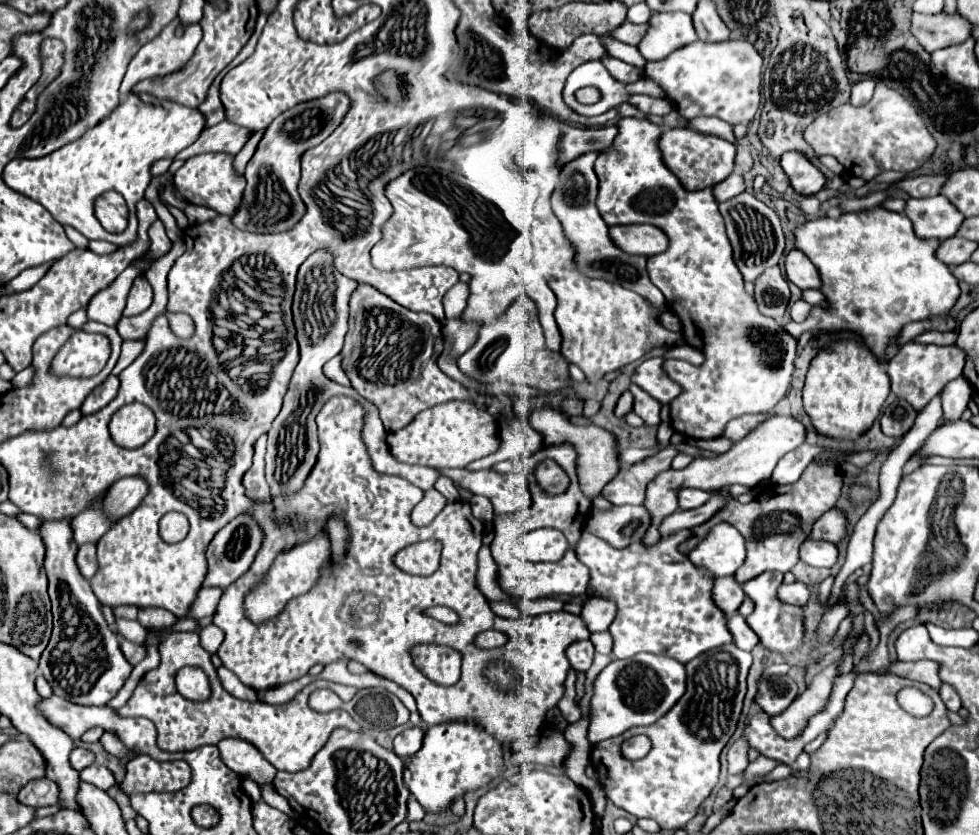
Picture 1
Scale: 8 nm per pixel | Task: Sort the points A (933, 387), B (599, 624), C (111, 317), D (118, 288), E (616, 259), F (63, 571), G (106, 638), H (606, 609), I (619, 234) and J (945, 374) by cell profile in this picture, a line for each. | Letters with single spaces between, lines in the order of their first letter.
A J
B H
C D
E
F G
I

